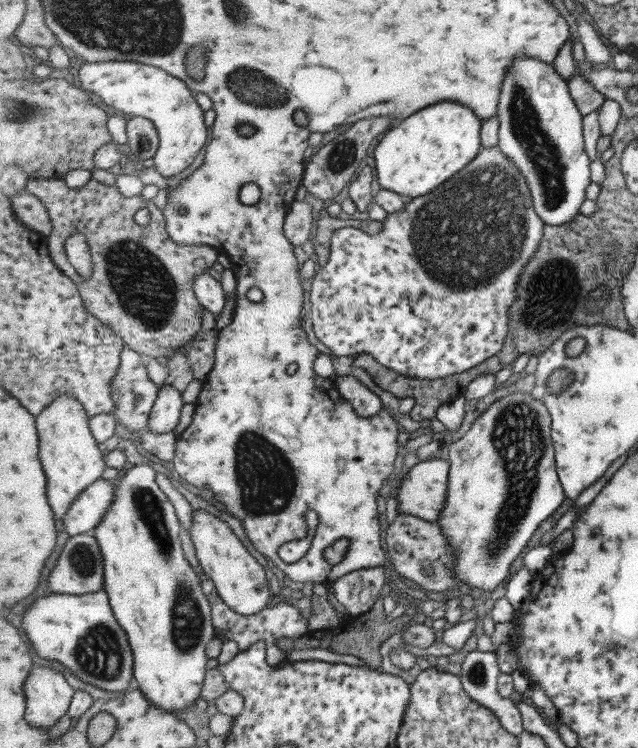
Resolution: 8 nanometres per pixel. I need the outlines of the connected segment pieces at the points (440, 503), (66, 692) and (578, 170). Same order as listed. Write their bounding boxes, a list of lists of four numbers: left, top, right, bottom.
[[396,459,450,522],[24,667,77,730],[498,54,593,227]]

